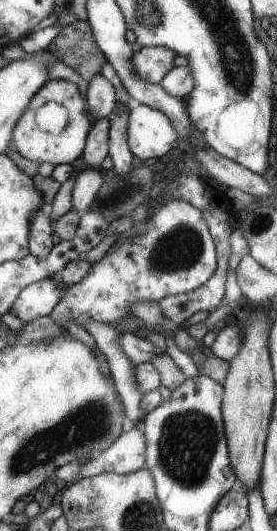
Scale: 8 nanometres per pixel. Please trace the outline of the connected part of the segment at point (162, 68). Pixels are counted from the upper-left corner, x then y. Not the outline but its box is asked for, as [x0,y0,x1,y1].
[132,47,175,84]

